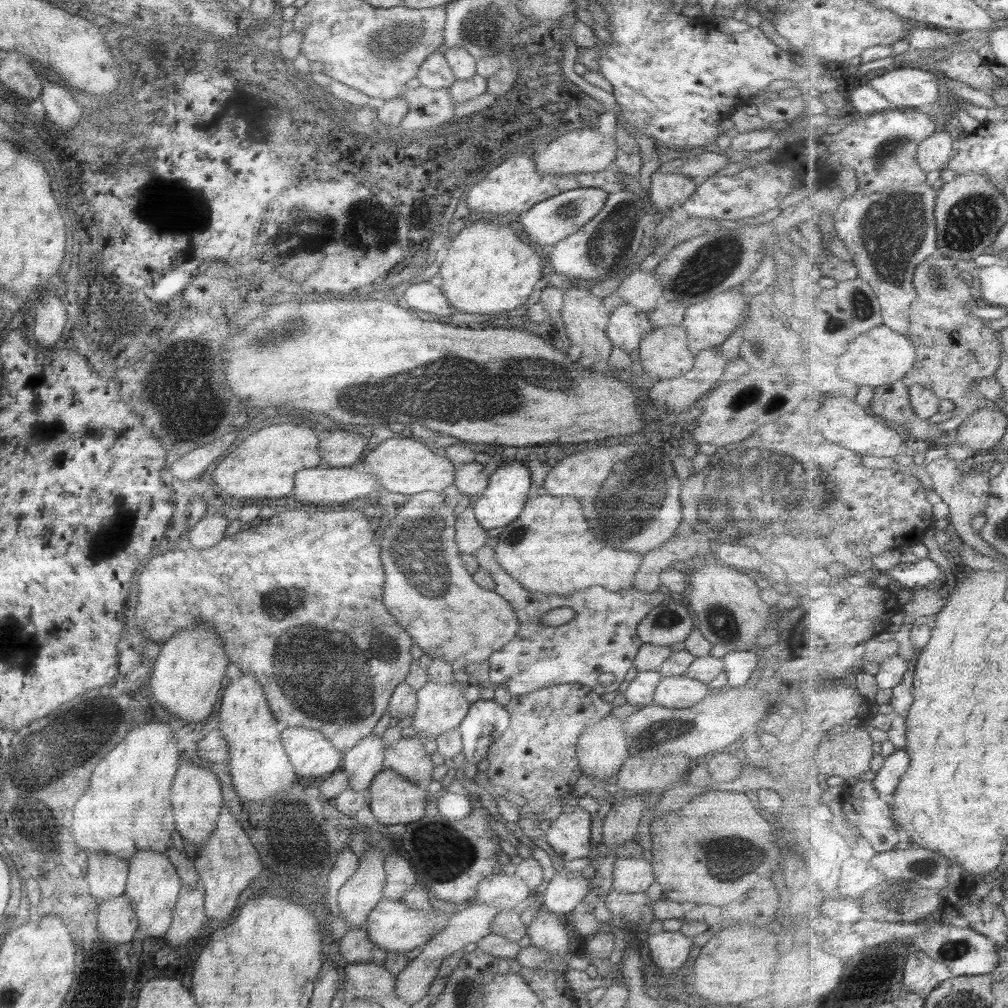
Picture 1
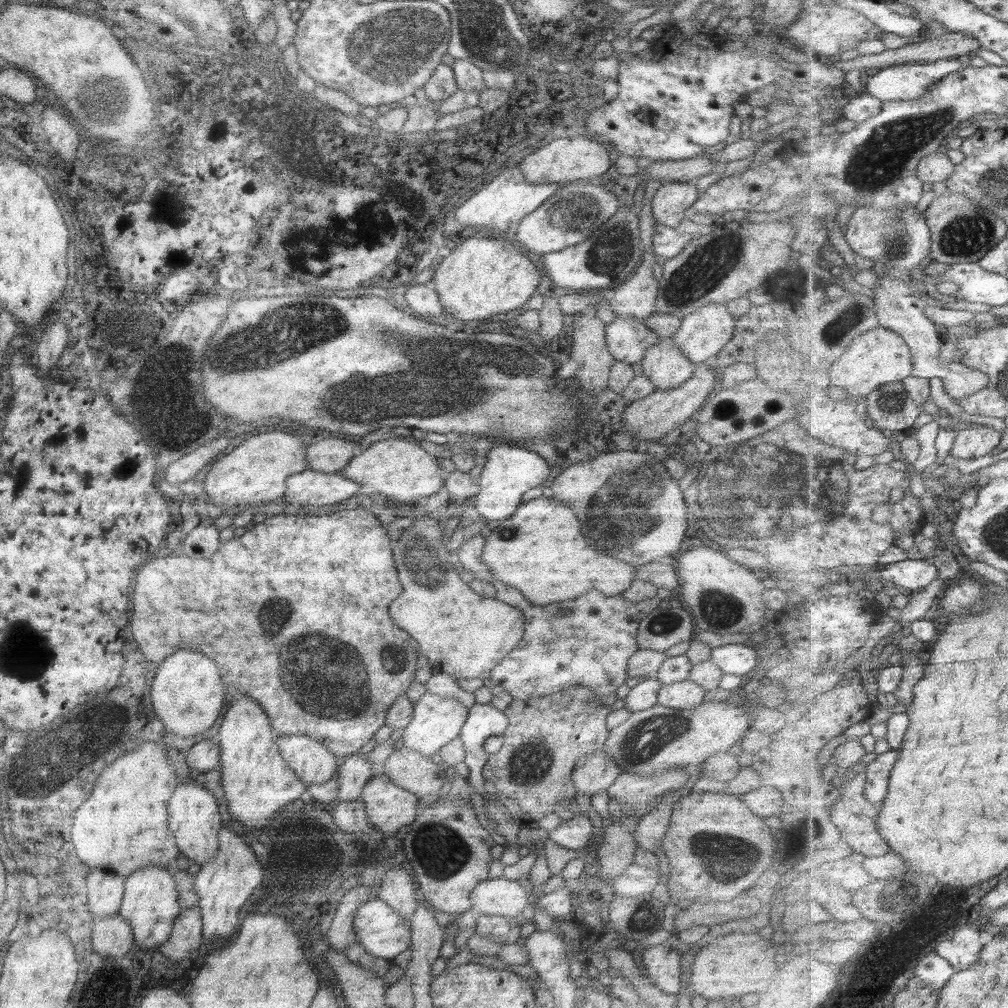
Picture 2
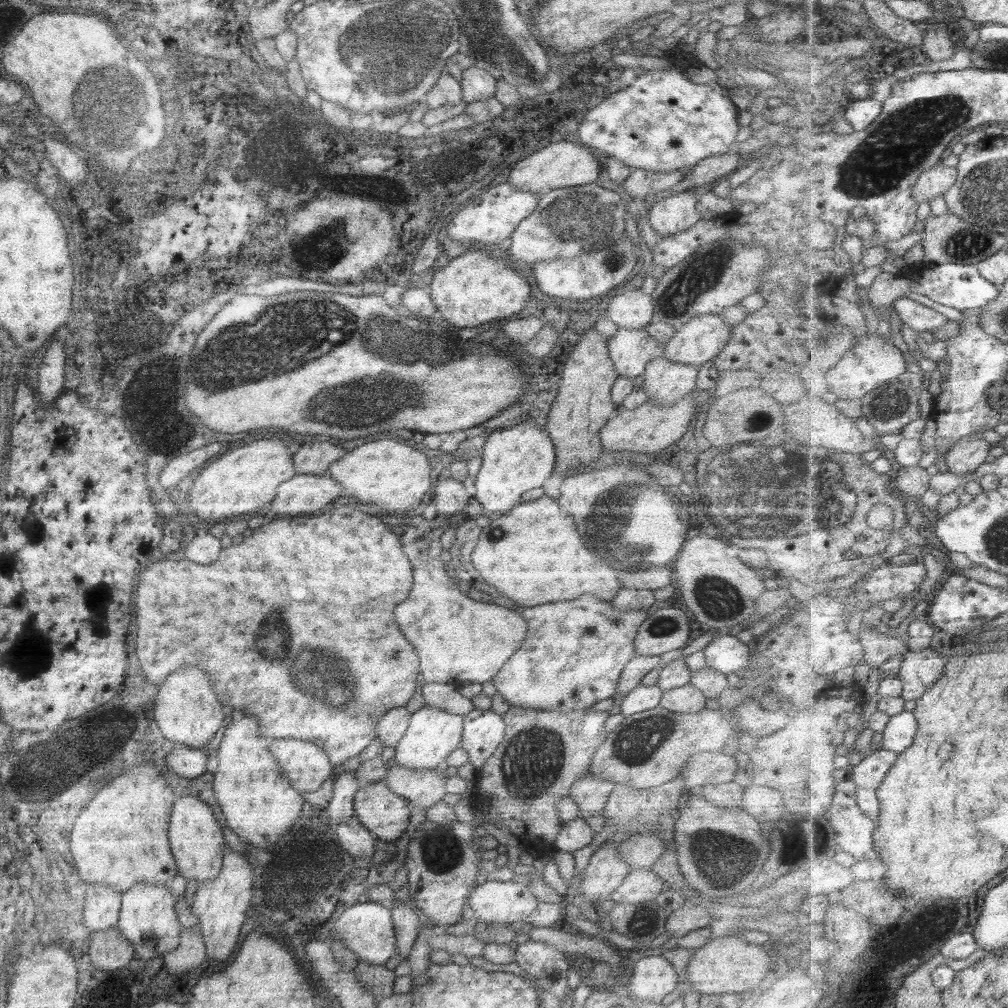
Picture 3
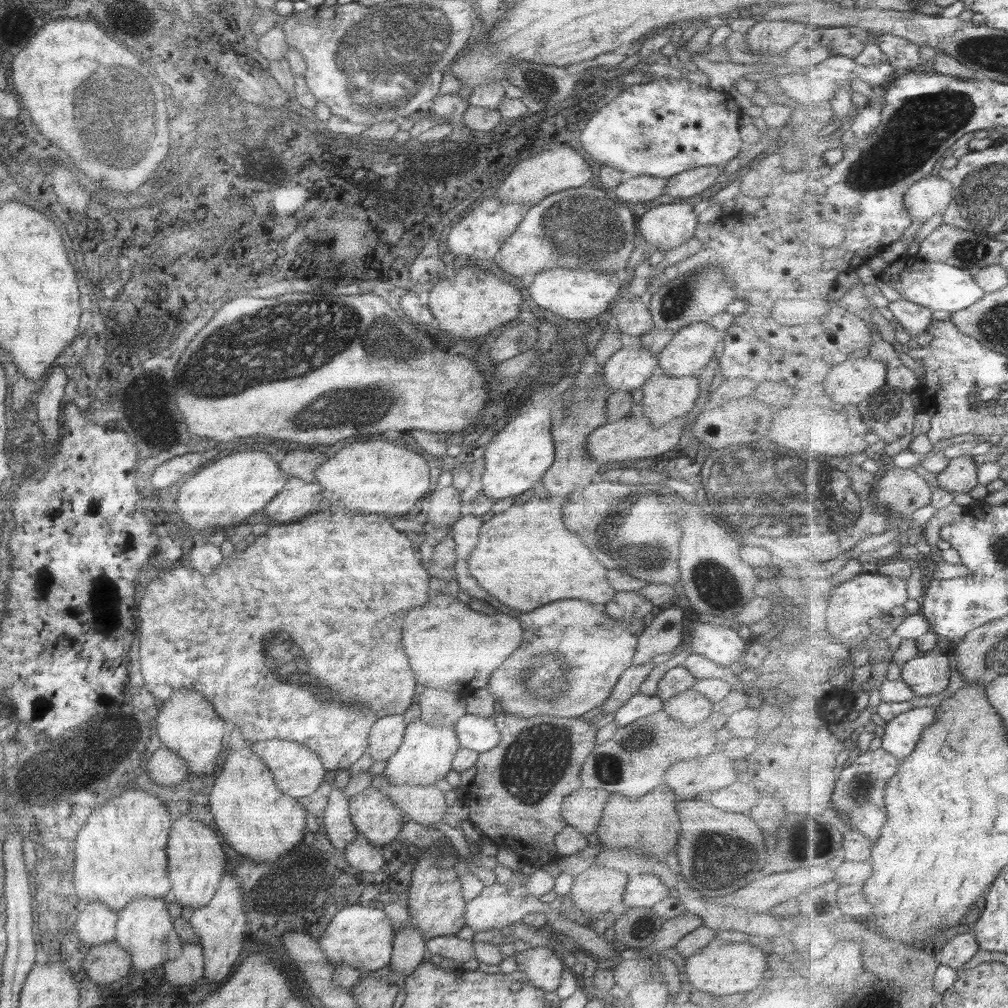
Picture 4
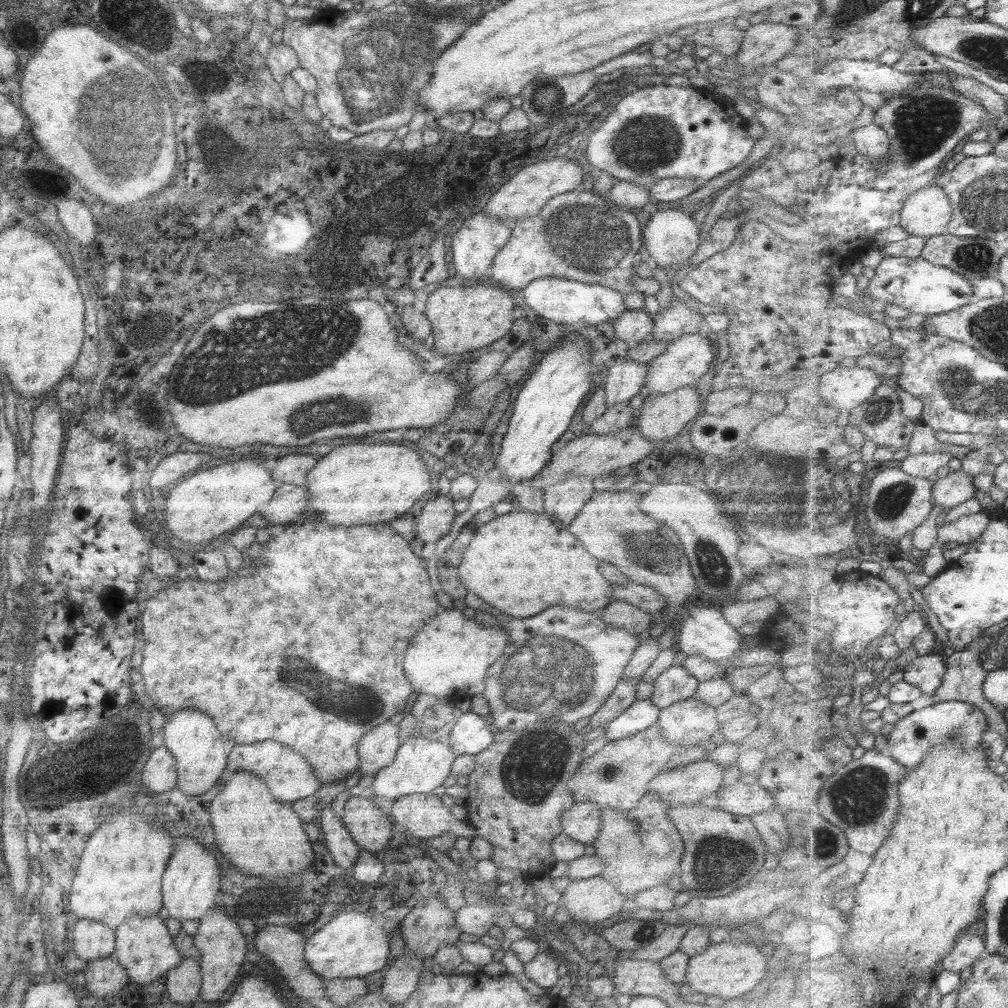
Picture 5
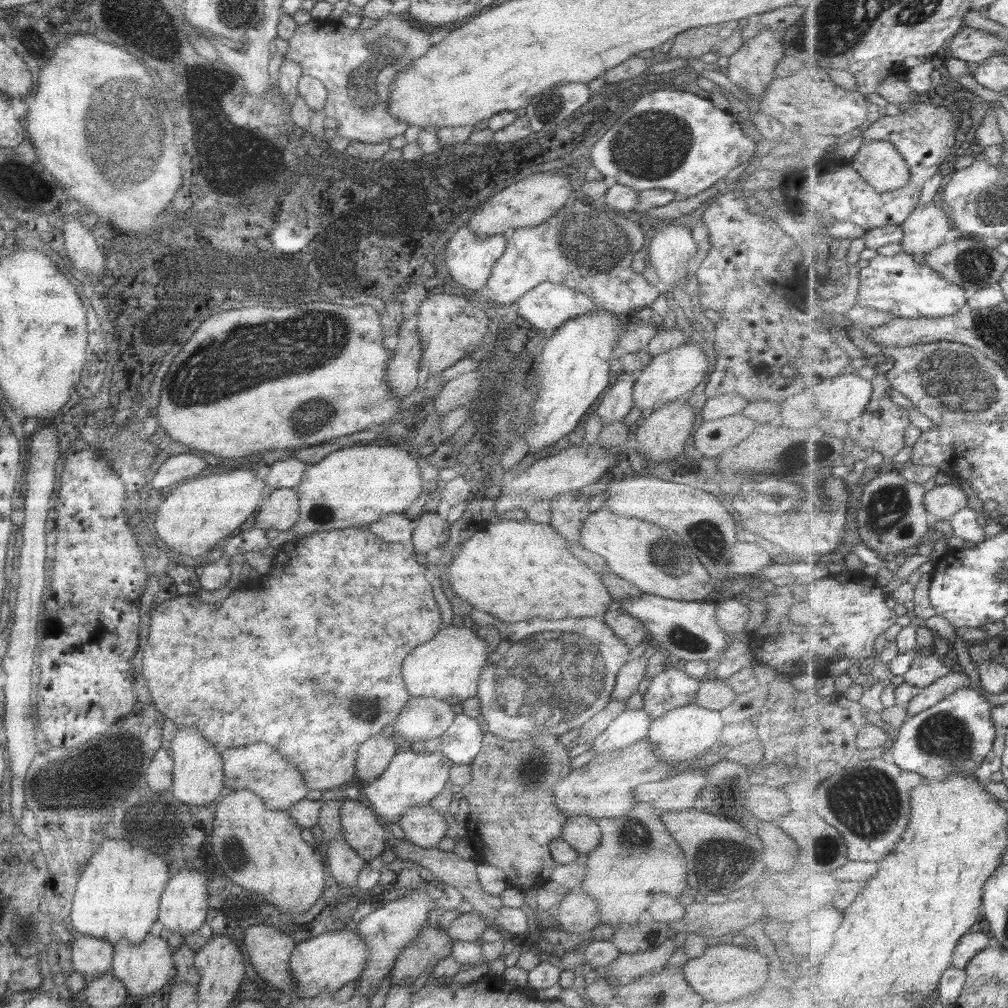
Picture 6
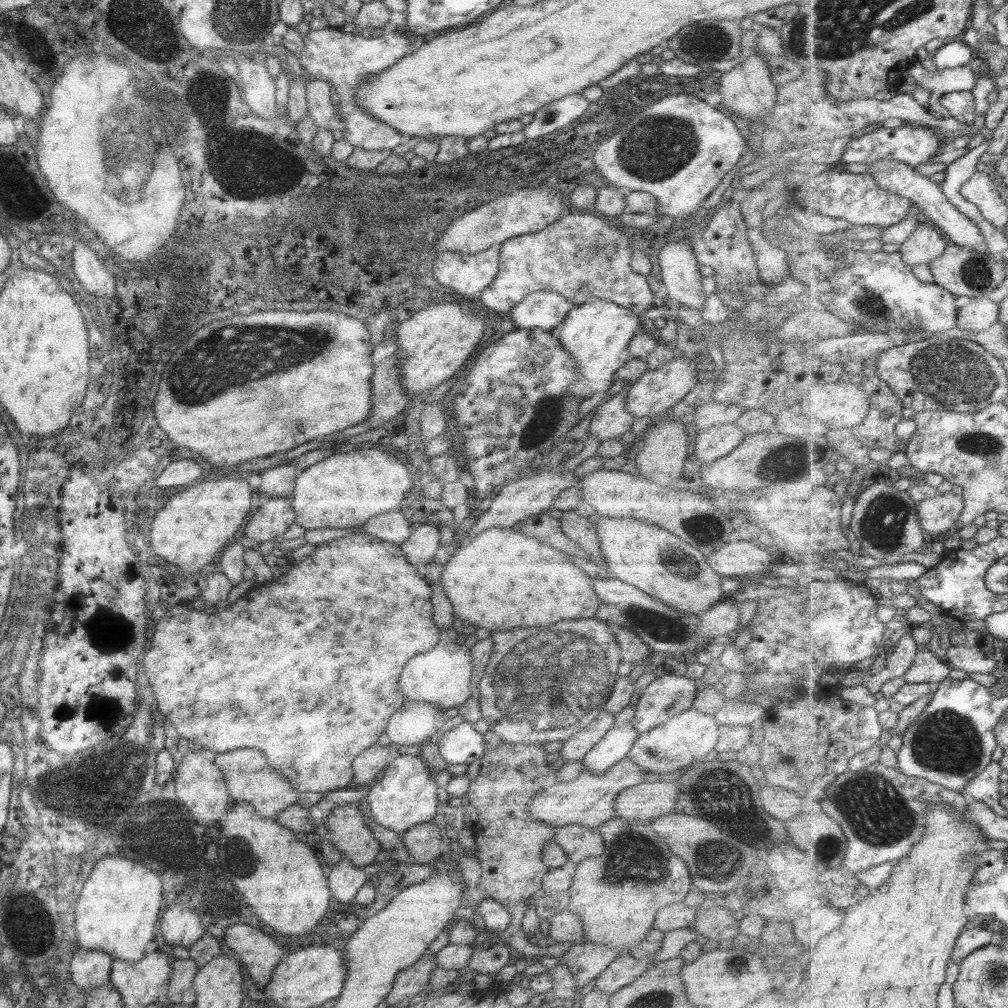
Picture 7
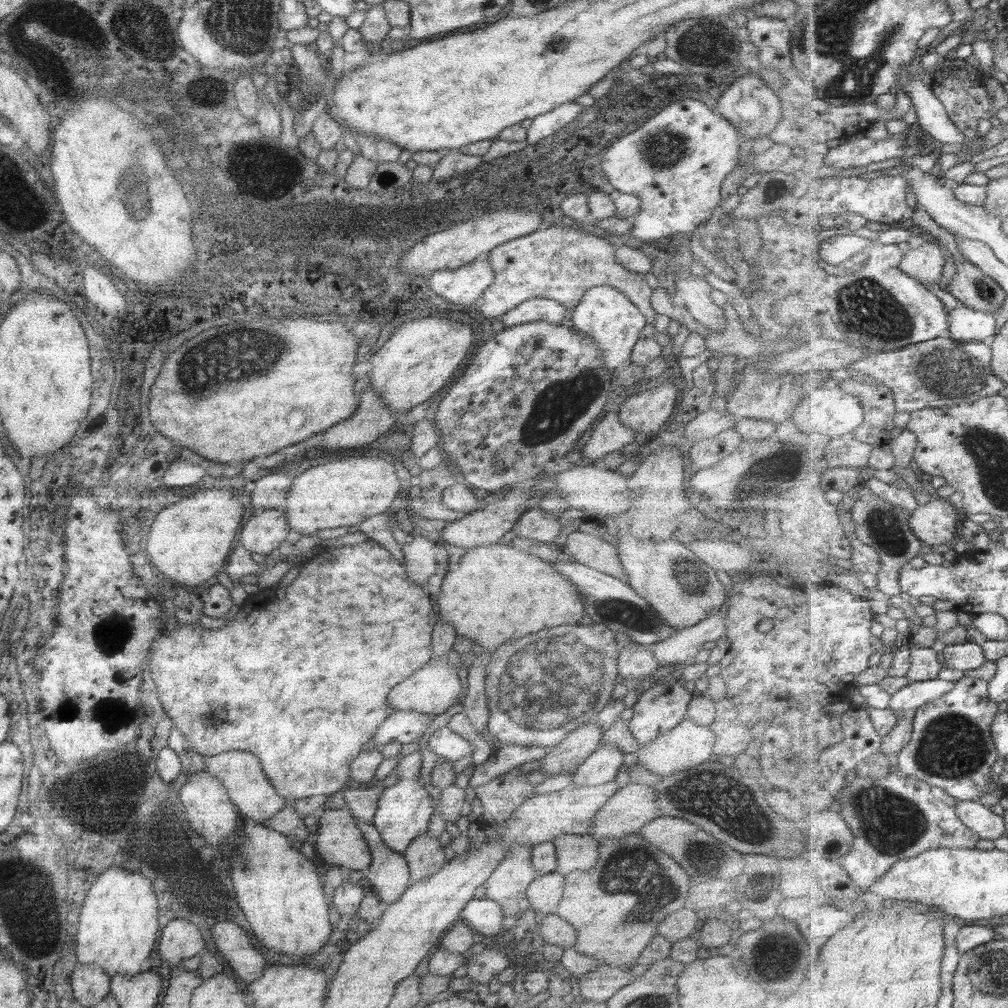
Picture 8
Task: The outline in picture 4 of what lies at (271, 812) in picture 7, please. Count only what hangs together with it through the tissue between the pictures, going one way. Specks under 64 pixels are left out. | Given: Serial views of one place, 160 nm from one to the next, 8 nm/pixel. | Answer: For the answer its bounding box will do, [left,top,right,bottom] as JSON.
[251,740,330,799]

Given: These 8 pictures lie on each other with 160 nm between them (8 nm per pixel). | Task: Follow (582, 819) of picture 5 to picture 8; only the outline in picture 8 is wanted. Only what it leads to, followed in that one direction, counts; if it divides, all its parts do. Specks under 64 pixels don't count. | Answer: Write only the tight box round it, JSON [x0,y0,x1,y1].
[552,834,599,876]

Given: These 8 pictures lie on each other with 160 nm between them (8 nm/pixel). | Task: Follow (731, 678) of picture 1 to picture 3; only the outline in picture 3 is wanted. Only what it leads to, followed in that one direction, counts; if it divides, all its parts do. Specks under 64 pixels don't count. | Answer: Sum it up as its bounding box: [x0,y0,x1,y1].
[701,631,751,675]

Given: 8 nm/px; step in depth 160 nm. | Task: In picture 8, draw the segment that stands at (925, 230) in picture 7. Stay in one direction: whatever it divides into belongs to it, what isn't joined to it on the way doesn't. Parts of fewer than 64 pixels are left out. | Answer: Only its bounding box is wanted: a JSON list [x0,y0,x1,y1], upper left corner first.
[901,240,945,286]

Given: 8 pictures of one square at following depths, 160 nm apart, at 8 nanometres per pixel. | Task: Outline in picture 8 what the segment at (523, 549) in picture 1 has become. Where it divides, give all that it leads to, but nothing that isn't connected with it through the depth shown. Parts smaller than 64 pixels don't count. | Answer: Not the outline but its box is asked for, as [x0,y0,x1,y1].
[435,540,585,654]

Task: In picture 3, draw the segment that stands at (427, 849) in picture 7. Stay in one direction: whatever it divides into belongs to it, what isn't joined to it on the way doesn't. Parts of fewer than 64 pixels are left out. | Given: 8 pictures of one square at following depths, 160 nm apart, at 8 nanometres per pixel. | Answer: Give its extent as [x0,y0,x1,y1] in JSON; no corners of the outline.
[383,764,445,810]

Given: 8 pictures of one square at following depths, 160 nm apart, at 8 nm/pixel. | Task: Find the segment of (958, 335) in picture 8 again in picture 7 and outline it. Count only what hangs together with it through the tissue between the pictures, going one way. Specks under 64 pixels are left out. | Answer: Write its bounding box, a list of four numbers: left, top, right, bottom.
[955,296,1000,331]

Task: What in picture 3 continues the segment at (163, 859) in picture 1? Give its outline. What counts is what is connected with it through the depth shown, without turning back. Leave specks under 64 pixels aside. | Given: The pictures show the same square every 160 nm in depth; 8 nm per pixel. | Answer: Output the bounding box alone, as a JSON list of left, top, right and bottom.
[116,882,180,960]

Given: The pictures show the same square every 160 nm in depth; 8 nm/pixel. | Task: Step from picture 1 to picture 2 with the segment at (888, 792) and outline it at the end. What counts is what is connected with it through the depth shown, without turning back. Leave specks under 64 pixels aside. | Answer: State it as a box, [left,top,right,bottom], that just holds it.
[864,749,899,804]

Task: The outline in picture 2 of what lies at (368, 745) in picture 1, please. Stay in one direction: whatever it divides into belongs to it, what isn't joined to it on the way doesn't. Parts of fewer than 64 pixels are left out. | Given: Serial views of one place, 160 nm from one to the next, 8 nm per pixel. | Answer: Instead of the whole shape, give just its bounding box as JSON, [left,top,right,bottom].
[336,752,372,802]

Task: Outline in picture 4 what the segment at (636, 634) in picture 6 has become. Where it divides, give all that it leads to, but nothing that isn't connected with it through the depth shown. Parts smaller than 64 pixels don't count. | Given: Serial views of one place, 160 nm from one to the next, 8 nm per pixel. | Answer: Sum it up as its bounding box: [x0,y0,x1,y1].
[604,591,652,622]

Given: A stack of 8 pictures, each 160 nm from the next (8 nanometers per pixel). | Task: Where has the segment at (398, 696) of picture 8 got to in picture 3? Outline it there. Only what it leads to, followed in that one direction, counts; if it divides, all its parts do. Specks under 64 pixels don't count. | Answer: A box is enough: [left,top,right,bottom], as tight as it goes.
[395,549,526,688]

